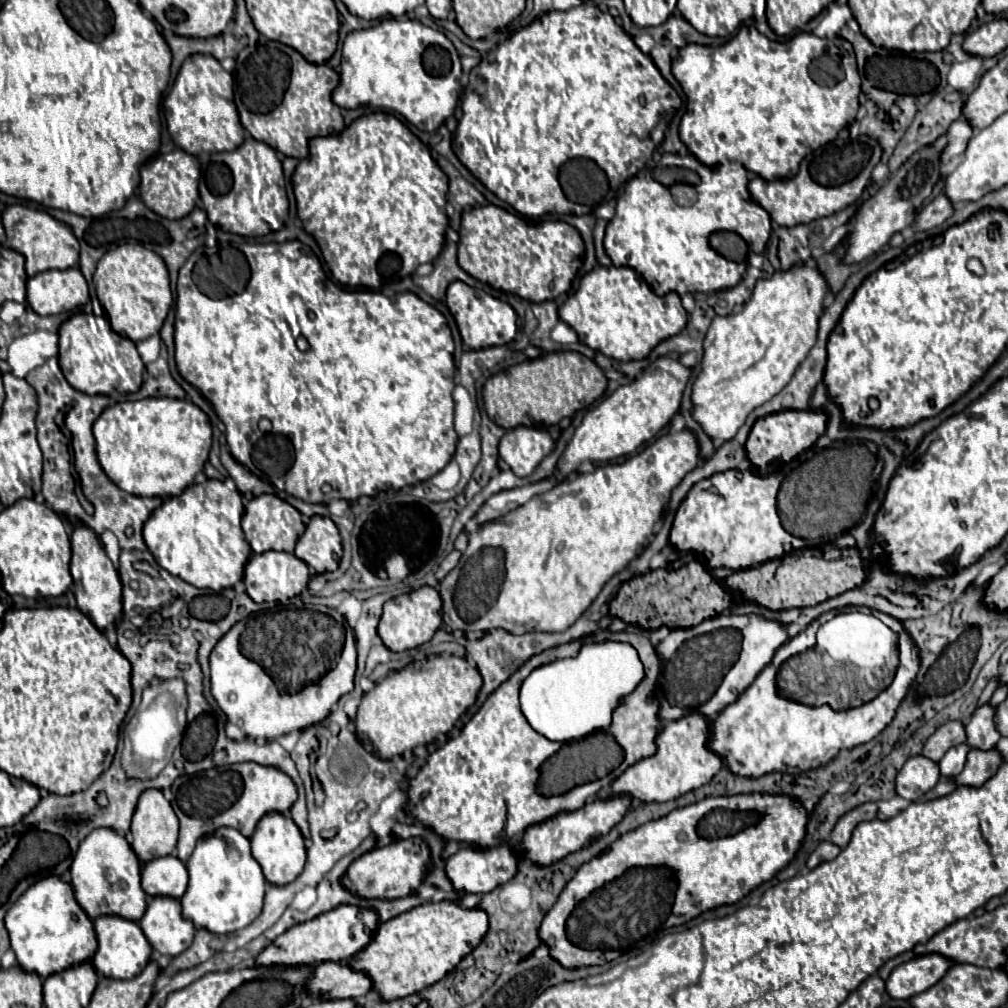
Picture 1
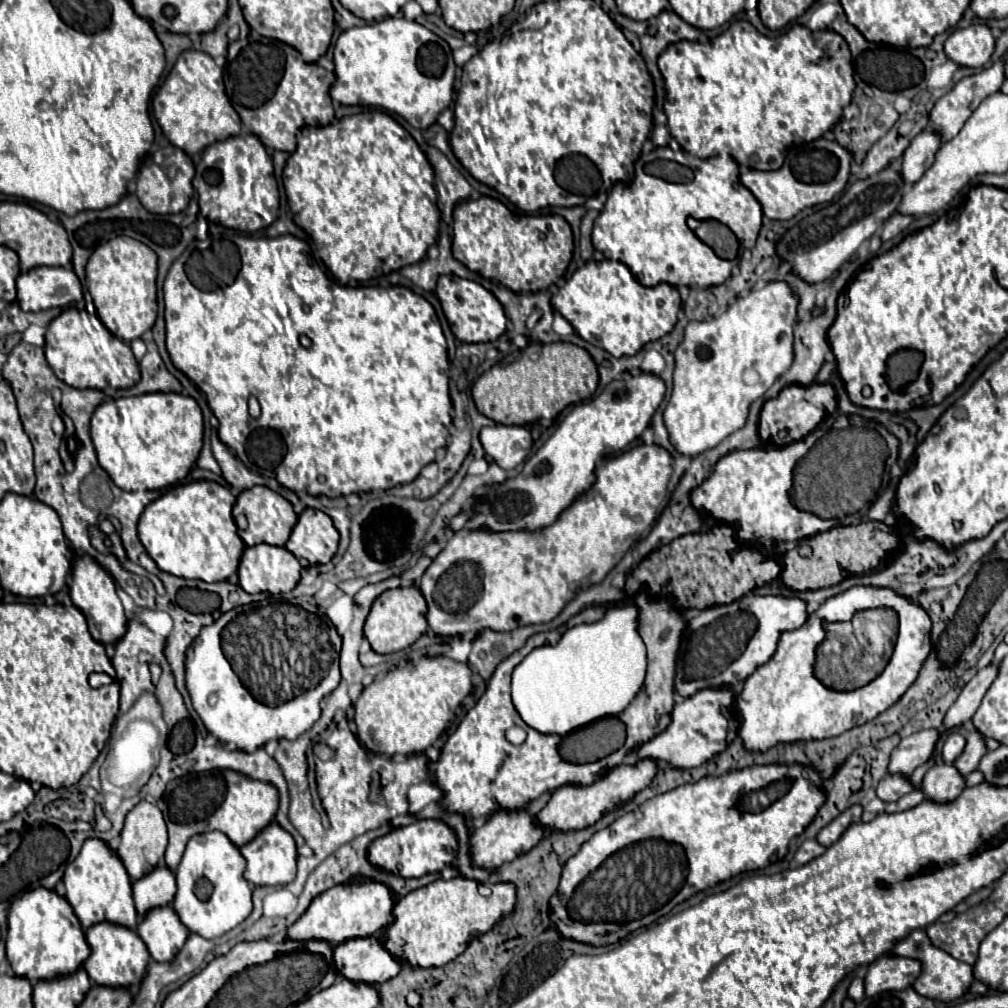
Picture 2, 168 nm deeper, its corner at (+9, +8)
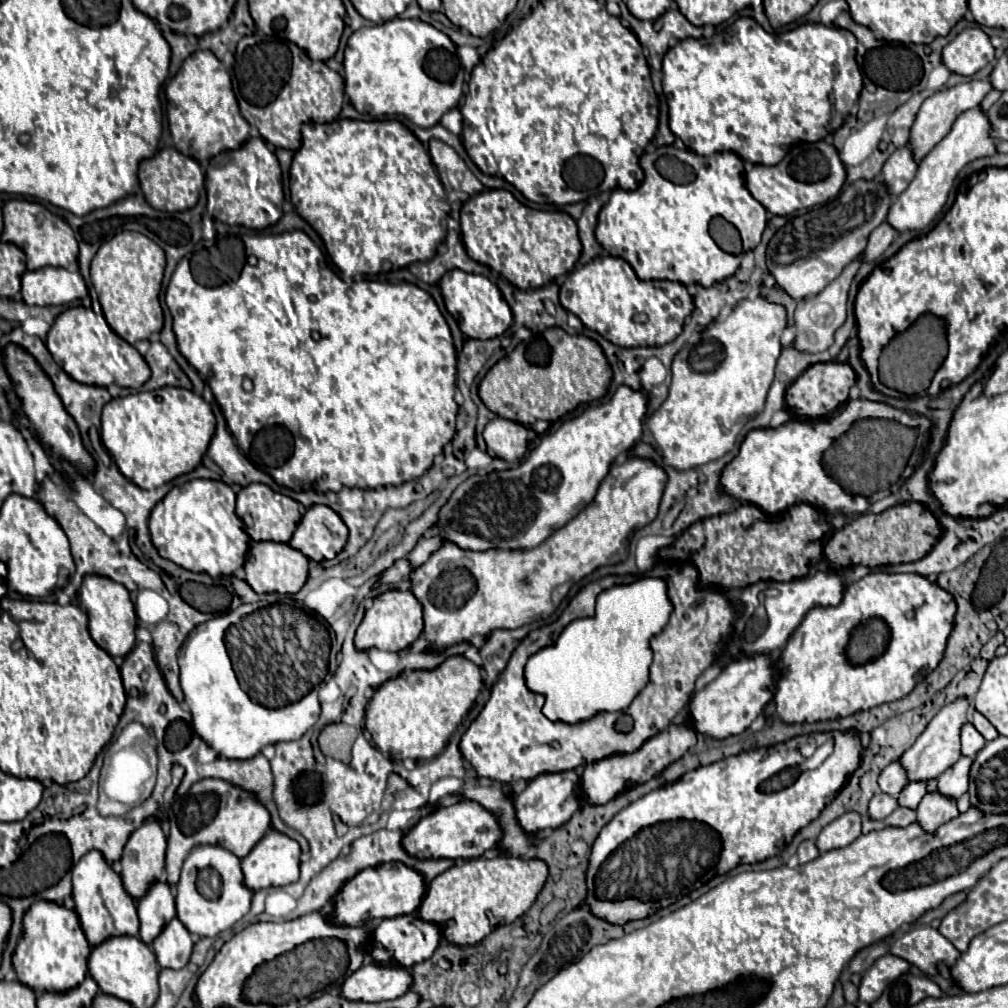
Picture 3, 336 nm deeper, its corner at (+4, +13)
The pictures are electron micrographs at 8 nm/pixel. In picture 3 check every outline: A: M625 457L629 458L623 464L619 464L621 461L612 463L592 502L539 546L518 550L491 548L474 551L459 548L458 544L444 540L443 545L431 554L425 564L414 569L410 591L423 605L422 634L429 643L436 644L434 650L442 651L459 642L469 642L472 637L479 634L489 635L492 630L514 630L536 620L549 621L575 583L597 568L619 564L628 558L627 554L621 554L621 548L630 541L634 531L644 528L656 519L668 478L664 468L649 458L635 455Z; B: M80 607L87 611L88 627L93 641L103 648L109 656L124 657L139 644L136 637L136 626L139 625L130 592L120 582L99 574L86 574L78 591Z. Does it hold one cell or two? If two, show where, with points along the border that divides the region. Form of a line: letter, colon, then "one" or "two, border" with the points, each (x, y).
A: one
B: one

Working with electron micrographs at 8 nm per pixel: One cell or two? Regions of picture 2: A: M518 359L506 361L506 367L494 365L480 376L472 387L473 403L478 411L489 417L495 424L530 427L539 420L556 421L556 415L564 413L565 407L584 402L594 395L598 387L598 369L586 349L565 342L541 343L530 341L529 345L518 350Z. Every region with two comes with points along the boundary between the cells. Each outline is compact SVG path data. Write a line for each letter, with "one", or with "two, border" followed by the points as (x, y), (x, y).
A: one

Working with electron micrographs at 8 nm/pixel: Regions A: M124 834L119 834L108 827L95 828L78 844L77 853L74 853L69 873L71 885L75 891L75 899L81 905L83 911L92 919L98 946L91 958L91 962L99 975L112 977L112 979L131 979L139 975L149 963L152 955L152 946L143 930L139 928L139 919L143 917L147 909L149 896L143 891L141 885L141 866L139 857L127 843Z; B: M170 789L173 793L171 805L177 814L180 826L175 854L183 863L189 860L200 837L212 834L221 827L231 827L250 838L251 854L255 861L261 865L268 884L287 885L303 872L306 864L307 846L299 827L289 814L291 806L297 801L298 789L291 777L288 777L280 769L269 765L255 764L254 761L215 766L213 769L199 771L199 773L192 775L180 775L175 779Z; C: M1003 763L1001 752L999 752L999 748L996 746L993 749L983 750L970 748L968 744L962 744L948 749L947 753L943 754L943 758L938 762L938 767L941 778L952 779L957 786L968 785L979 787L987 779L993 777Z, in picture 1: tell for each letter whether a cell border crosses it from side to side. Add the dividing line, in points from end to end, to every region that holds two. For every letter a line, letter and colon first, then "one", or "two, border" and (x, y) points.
A: two, border (92, 920), (101, 914), (118, 914), (137, 922)
B: two, border (288, 813), (269, 810), (256, 823), (250, 837)
C: two, border (970, 748), (966, 753), (962, 771), (951, 778)

